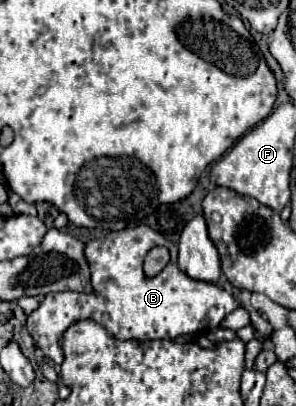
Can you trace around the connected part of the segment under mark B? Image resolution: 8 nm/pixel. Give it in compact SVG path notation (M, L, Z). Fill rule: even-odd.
M135 226L135 228L127 228L121 232L111 232L107 238L103 240L93 240L87 244L85 248L89 266L91 266L91 286L93 292L91 294L83 294L83 292L57 292L57 294L47 294L41 304L27 316L27 330L33 336L35 344L41 348L41 352L45 356L49 356L57 366L63 362L63 350L59 340L63 338L65 330L79 322L79 320L87 320L93 318L97 324L101 324L109 336L121 338L121 340L171 340L177 338L181 334L197 334L197 332L209 332L213 328L219 326L219 322L233 312L239 304L237 300L225 292L223 288L219 288L217 284L209 284L209 282L197 282L191 280L187 274L183 274L177 268L177 246L173 242L169 242L167 238L163 238L159 232L155 232L149 226ZM153 246L165 246L171 252L171 260L169 264L153 278L147 278L143 272L143 258L147 256L147 252Z

